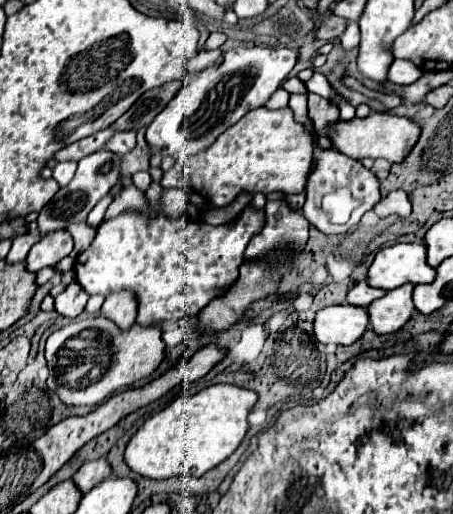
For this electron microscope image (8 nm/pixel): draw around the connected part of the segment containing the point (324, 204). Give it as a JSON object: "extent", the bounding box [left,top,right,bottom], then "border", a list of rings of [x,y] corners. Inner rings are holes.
{"extent":[288,95,380,233],"border":[[[292,95],[288,107],[294,111],[294,117],[302,123],[306,123],[306,129],[314,137],[314,167],[308,175],[308,185],[306,185],[306,203],[302,207],[304,217],[318,227],[322,233],[346,233],[356,229],[360,223],[362,215],[380,201],[380,191],[378,191],[378,179],[372,171],[368,171],[360,161],[354,161],[346,155],[342,155],[336,149],[322,149],[318,145],[318,135],[314,131],[314,123],[308,115],[308,97],[306,95]]]}

